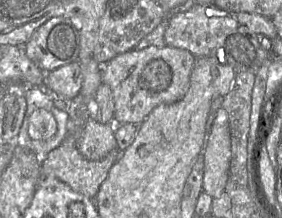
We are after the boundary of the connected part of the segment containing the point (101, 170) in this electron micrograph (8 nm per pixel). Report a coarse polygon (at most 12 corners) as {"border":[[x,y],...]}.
{"border":[[69,133],[43,160],[55,177],[95,199],[120,155],[86,159]]}

